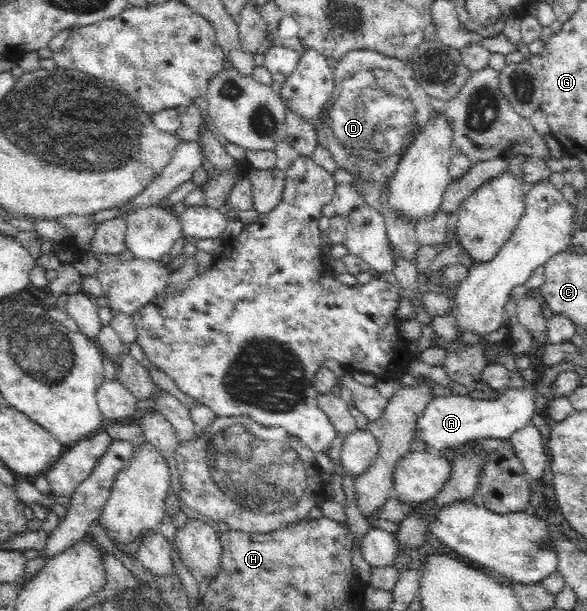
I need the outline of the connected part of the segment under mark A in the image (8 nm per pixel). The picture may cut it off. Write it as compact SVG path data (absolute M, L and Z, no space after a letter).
M511 387L496 399L474 400L469 397L435 397L427 404L425 412L417 418L413 438L425 439L435 452L445 447L469 443L473 439L485 437L508 440L518 429L525 428L535 416L536 405L533 387Z

